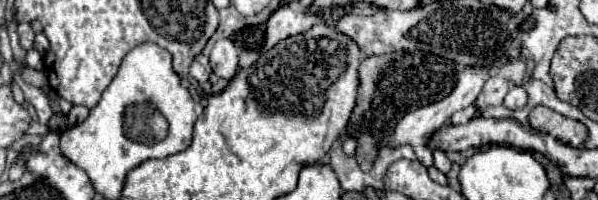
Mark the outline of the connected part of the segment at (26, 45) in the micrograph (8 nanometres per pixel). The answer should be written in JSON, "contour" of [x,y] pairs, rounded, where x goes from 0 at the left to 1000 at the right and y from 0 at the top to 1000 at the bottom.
{"contour":[[[30,120],[30,170],[33,170],[33,230],[40,250],[54,250],[57,240],[57,150],[50,140],[50,120]]]}

